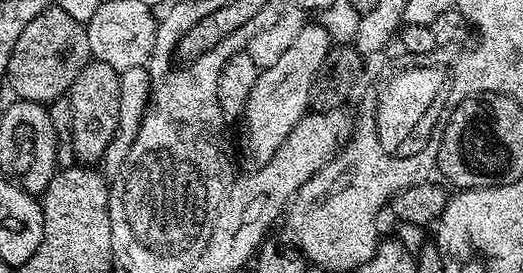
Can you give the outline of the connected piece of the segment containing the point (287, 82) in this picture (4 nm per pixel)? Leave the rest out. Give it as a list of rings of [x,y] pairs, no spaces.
[[[306,22],[302,24],[295,42],[279,57],[274,67],[258,72],[241,117],[241,123],[245,125],[245,131],[241,135],[241,149],[248,170],[258,169],[269,163],[280,144],[291,133],[291,128],[308,112],[311,83],[332,45],[330,36],[320,23]]]

